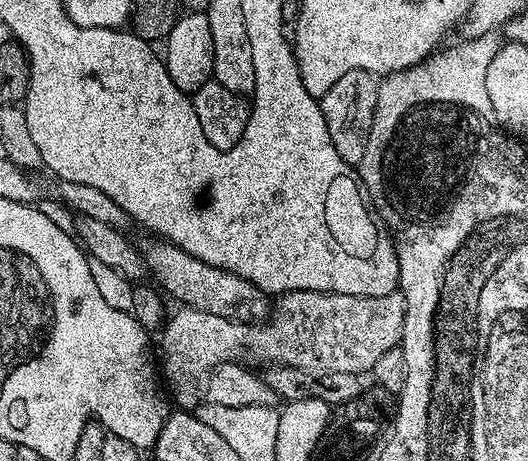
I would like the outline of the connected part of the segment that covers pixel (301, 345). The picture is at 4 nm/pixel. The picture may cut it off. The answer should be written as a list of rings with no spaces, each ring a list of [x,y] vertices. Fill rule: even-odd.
[[[291,291],[282,293],[276,298],[271,312],[264,319],[256,323],[247,321],[232,321],[229,317],[211,315],[207,311],[199,311],[192,307],[178,308],[178,313],[173,318],[164,322],[161,333],[161,361],[159,357],[159,369],[163,374],[163,381],[169,384],[169,389],[173,392],[173,397],[178,401],[180,408],[185,411],[193,411],[198,407],[197,400],[200,402],[203,397],[202,381],[203,378],[212,371],[217,365],[222,365],[228,361],[236,361],[238,365],[246,367],[272,367],[274,365],[286,365],[287,367],[299,367],[299,371],[311,371],[312,373],[326,373],[327,371],[347,371],[348,373],[368,374],[375,367],[375,363],[386,351],[398,348],[401,339],[401,327],[403,325],[403,315],[405,314],[405,300],[398,291],[391,295],[375,295],[374,297],[364,297],[363,295],[339,295],[338,293],[320,293],[319,291]]]

